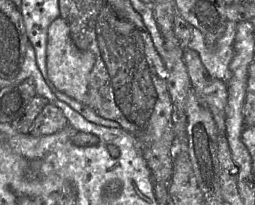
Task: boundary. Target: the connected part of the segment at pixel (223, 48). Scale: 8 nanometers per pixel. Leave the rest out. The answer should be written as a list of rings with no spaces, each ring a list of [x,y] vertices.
[[[227,21],[225,32],[211,47],[206,44],[203,34],[194,28],[189,41],[181,44],[184,48],[192,49],[199,54],[201,62],[211,78],[227,83],[232,77],[230,63],[234,56],[236,31],[237,23]]]

